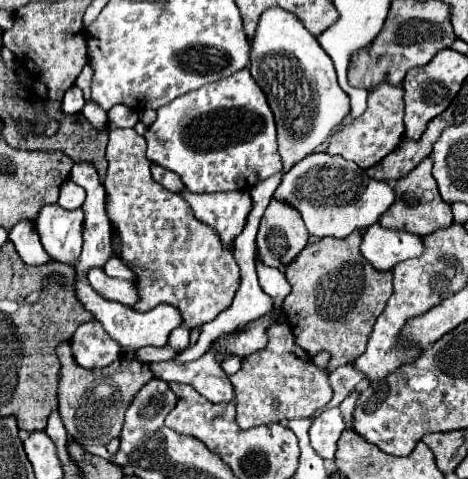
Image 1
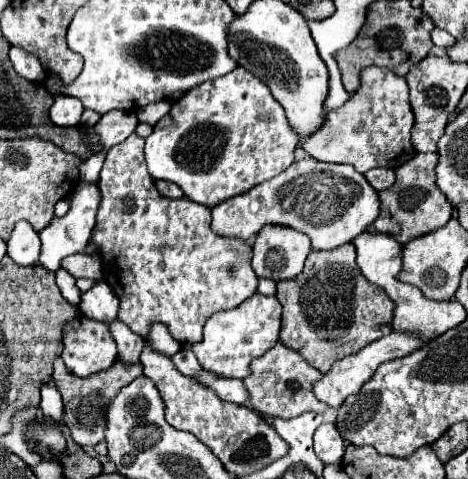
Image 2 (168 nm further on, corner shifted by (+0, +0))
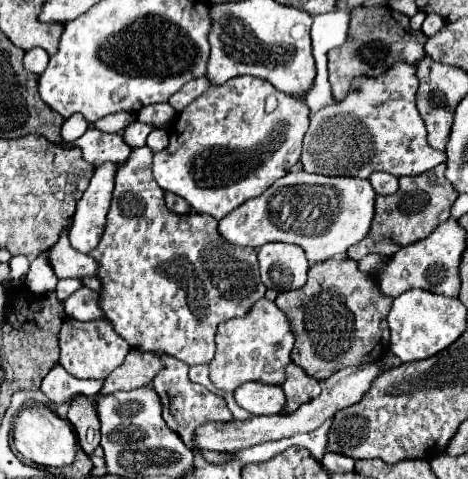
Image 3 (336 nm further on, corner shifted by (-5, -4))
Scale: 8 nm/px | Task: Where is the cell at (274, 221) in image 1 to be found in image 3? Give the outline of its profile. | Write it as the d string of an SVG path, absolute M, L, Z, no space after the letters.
M266 243L258 249L260 277L268 289L292 291L306 283L308 261L298 245Z

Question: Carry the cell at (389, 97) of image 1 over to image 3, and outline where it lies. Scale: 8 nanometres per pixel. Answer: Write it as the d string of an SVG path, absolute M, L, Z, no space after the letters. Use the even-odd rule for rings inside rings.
M396 63L394 67L390 67L390 71L378 75L378 77L354 79L344 101L332 103L330 107L324 107L322 111L318 111L310 117L310 127L308 127L308 131L304 135L304 143L302 143L302 157L300 157L302 169L306 173L318 173L318 175L368 179L374 171L386 171L396 177L414 177L414 175L420 175L424 171L430 171L432 167L444 163L446 153L434 151L426 141L426 127L424 127L424 121L414 103L416 89L418 89L416 65L410 65L410 63ZM390 93L400 96L398 101L392 101Z

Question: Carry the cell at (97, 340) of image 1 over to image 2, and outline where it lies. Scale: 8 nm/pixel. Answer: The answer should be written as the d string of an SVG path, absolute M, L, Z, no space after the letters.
M79 317L67 323L63 333L63 361L79 377L109 369L117 361L117 347L105 323Z

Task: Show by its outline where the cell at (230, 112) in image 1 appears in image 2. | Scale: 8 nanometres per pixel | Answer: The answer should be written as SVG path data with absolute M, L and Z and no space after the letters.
M237 67L225 77L205 81L201 87L195 87L177 99L175 105L171 105L169 115L157 121L153 133L145 139L145 159L153 179L173 181L183 189L187 199L213 207L285 171L293 163L297 141L297 135L285 119L283 107L273 99L269 87L243 67Z

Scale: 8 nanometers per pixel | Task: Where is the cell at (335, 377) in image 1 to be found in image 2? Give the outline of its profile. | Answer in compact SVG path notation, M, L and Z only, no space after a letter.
M393 331L393 333L385 335L385 337L369 343L369 345L363 347L359 353L347 355L347 357L335 361L333 367L331 367L331 371L325 373L325 375L315 383L313 391L315 391L315 395L317 395L319 401L323 401L323 403L327 403L329 407L335 407L335 409L337 409L337 407L341 407L341 403L343 403L349 395L357 393L357 391L361 389L361 385L373 377L373 373L377 371L379 365L383 365L385 361L393 361L393 359L399 359L399 357L405 357L405 355L413 353L415 349L419 349L419 347L423 347L423 345L425 345L425 339L421 339L421 335L413 335L411 331L409 331L409 333L407 333L407 331L403 331L403 333L401 333L401 331Z

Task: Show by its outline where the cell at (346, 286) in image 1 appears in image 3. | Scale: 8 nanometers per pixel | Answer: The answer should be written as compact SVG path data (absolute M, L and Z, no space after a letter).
M330 259L308 271L308 281L298 291L280 293L276 305L288 315L296 345L292 361L310 377L324 381L342 367L380 361L390 345L386 315L392 299L382 295L372 277L358 271L352 259Z

